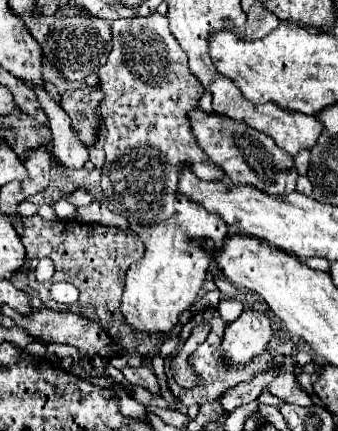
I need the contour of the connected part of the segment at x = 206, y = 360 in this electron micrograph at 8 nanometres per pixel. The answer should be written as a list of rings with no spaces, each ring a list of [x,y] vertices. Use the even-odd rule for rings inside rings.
[[[206,308],[206,310],[202,312],[202,316],[210,322],[212,330],[210,330],[208,338],[196,348],[194,356],[188,358],[190,366],[194,368],[194,372],[198,374],[200,380],[198,380],[198,386],[188,388],[186,392],[182,392],[182,394],[178,396],[178,400],[180,400],[180,404],[182,404],[184,408],[188,408],[188,406],[192,406],[192,404],[204,404],[204,402],[208,402],[208,400],[214,400],[214,398],[218,398],[224,390],[228,390],[230,386],[236,386],[236,384],[240,384],[240,382],[248,382],[248,380],[252,380],[254,374],[270,370],[270,362],[272,362],[272,358],[276,356],[276,352],[268,352],[268,350],[264,350],[262,354],[258,354],[258,356],[256,356],[252,362],[248,362],[246,366],[226,368],[226,364],[224,364],[224,354],[222,354],[222,348],[220,348],[220,342],[222,342],[222,334],[224,334],[226,322],[220,318],[218,310],[214,310],[214,308]]]

